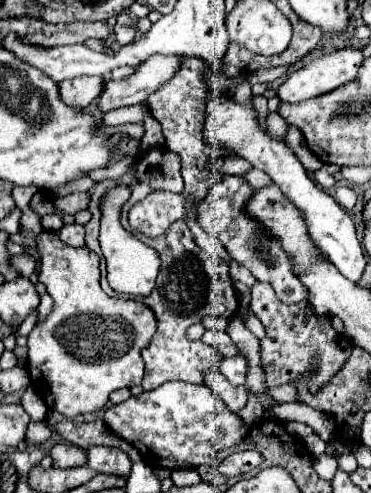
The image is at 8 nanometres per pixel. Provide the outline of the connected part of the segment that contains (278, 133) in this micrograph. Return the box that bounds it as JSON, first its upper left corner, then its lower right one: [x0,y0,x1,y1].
[266,112,288,140]

